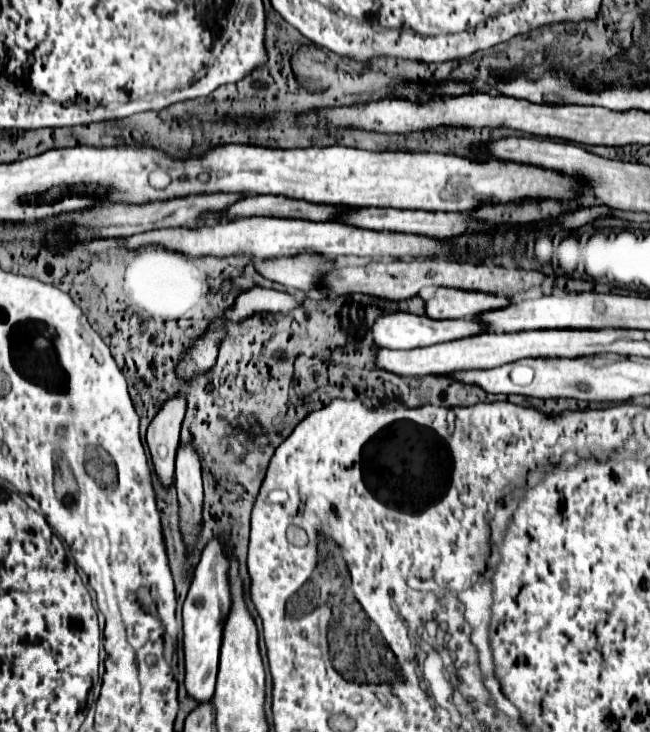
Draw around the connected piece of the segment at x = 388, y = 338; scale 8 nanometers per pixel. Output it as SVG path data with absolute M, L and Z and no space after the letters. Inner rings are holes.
M404 311L384 313L372 325L374 343L378 347L386 347L386 349L416 349L422 345L434 345L434 343L458 339L458 337L468 337L470 333L482 333L482 327L474 319L472 321L466 321L466 319L436 321L436 319L426 317L426 315L420 317L420 315L412 315L412 313L404 313Z

